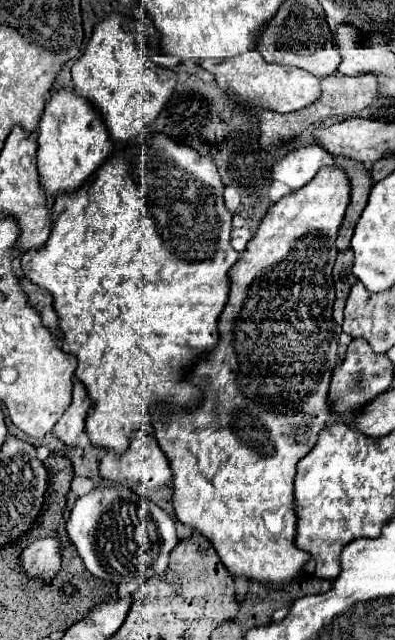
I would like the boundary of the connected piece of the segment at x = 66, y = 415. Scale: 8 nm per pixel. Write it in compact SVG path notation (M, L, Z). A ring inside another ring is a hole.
M73 380L73 400L53 428L59 440L63 440L69 446L77 444L77 436L85 430L85 418L87 418L89 406L91 406L91 400L87 396L85 386L79 380Z

